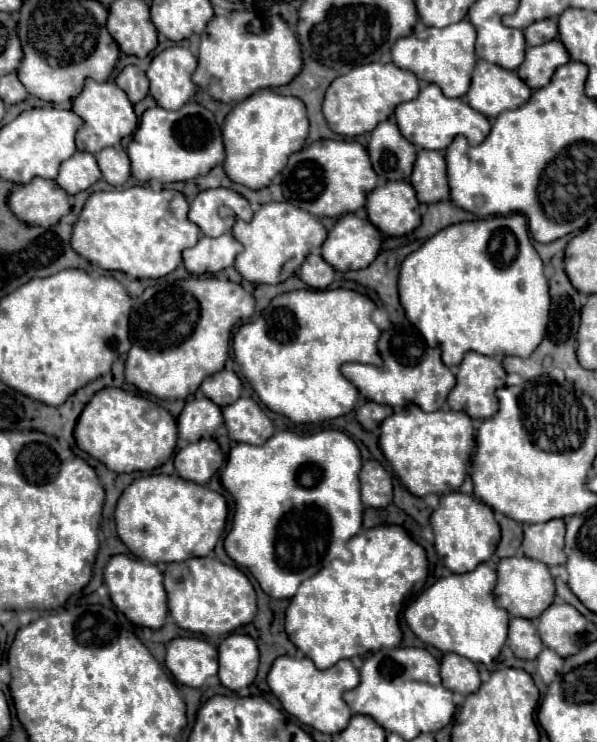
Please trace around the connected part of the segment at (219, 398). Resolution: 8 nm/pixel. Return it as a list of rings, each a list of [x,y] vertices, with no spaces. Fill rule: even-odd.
[[[220,371],[216,375],[210,375],[202,381],[202,387],[200,391],[212,399],[216,405],[224,407],[224,405],[230,405],[232,401],[236,401],[240,397],[240,379],[234,371]]]

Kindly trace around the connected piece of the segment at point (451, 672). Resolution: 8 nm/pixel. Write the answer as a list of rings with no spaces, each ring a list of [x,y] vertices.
[[[446,653],[442,659],[440,669],[442,685],[450,691],[458,691],[462,695],[470,695],[480,687],[480,675],[476,669],[476,663],[468,661],[466,657],[460,657],[456,653]]]

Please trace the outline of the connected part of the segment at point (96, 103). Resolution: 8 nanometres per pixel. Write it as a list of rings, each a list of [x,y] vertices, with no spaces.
[[[88,79],[84,91],[74,99],[72,111],[84,119],[84,127],[76,133],[76,147],[78,151],[98,153],[104,147],[118,145],[124,137],[130,137],[136,131],[138,119],[134,115],[134,107],[126,93],[112,81],[98,83]]]

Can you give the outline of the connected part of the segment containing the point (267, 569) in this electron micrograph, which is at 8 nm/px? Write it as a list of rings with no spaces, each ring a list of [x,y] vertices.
[[[328,429],[328,431],[320,431],[314,435],[296,435],[292,431],[278,431],[274,433],[264,445],[254,447],[254,445],[246,445],[246,443],[238,443],[236,447],[232,447],[230,455],[228,455],[228,463],[226,469],[222,473],[222,485],[226,487],[226,491],[234,497],[234,519],[232,519],[232,531],[226,535],[224,539],[224,549],[230,555],[230,559],[234,559],[238,565],[246,567],[256,581],[260,583],[262,591],[268,593],[274,599],[284,599],[284,597],[294,597],[300,583],[306,581],[308,577],[316,575],[322,567],[326,567],[332,559],[336,559],[340,555],[340,549],[346,549],[346,543],[350,537],[354,537],[360,527],[362,527],[362,511],[364,505],[360,501],[360,481],[358,481],[358,471],[362,467],[362,459],[360,459],[360,451],[356,447],[356,443],[342,431],[336,429]]]

